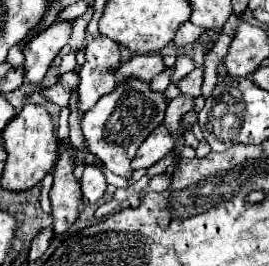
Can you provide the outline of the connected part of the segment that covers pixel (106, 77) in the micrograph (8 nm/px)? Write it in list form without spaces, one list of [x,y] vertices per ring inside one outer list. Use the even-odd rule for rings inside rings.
[[[87,36],[85,64],[79,70],[79,104],[81,112],[87,112],[103,94],[115,90],[113,70],[119,66],[119,44],[105,36]]]

